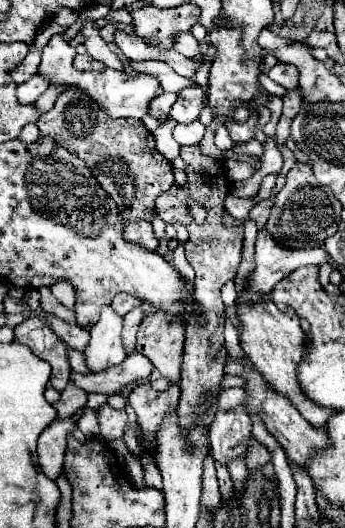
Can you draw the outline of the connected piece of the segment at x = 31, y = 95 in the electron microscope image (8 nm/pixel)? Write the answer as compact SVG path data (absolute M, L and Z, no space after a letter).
M45 74L31 76L27 82L17 86L17 98L21 104L33 104L47 88L49 88L49 76Z

